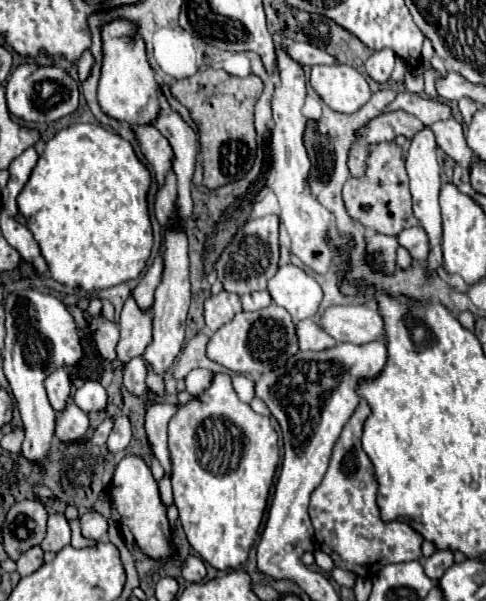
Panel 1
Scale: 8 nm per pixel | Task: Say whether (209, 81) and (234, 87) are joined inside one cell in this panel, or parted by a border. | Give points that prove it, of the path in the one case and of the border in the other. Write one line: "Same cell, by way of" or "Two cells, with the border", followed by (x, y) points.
Same cell, by way of (221, 82)

